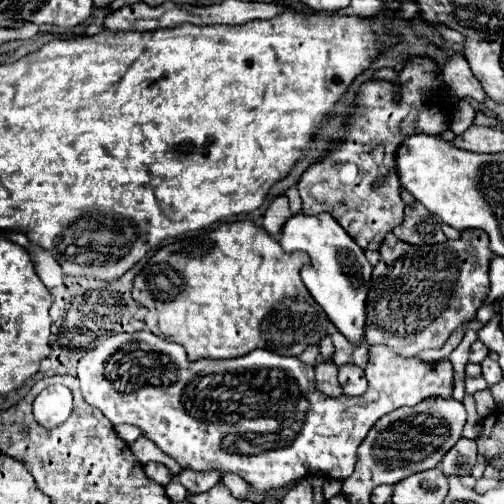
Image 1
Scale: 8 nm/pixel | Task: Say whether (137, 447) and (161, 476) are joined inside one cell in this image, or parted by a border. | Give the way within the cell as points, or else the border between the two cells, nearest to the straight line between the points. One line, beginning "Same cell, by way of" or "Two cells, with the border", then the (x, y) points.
Two cells, with the border (144, 465), (152, 461), (164, 464), (171, 471), (171, 476), (173, 478)

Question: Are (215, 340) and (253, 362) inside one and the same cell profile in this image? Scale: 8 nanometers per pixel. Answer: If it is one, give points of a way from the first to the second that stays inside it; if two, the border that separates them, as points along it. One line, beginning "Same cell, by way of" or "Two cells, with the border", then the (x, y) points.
Two cells, with the border (161, 338), (183, 346), (190, 361), (203, 358), (215, 360), (238, 358), (246, 356), (249, 352), (256, 349), (265, 349), (281, 356), (298, 357)

